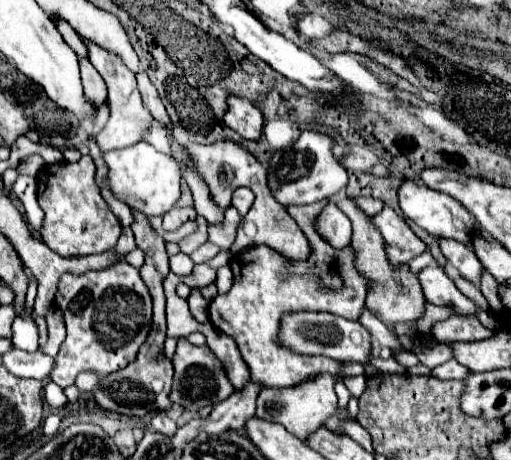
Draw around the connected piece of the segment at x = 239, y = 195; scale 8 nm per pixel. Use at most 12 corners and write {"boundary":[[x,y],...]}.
{"boundary":[[249,188],[233,192],[233,206],[247,214],[255,196]]}

